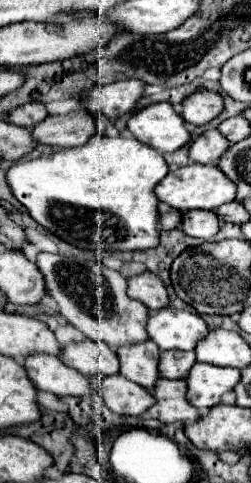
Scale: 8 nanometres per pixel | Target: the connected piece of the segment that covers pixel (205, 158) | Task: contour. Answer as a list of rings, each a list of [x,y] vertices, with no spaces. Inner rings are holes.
[[[207,130],[191,144],[189,158],[199,164],[217,164],[221,154],[225,154],[229,146],[231,142],[223,134],[219,134],[219,130]]]

